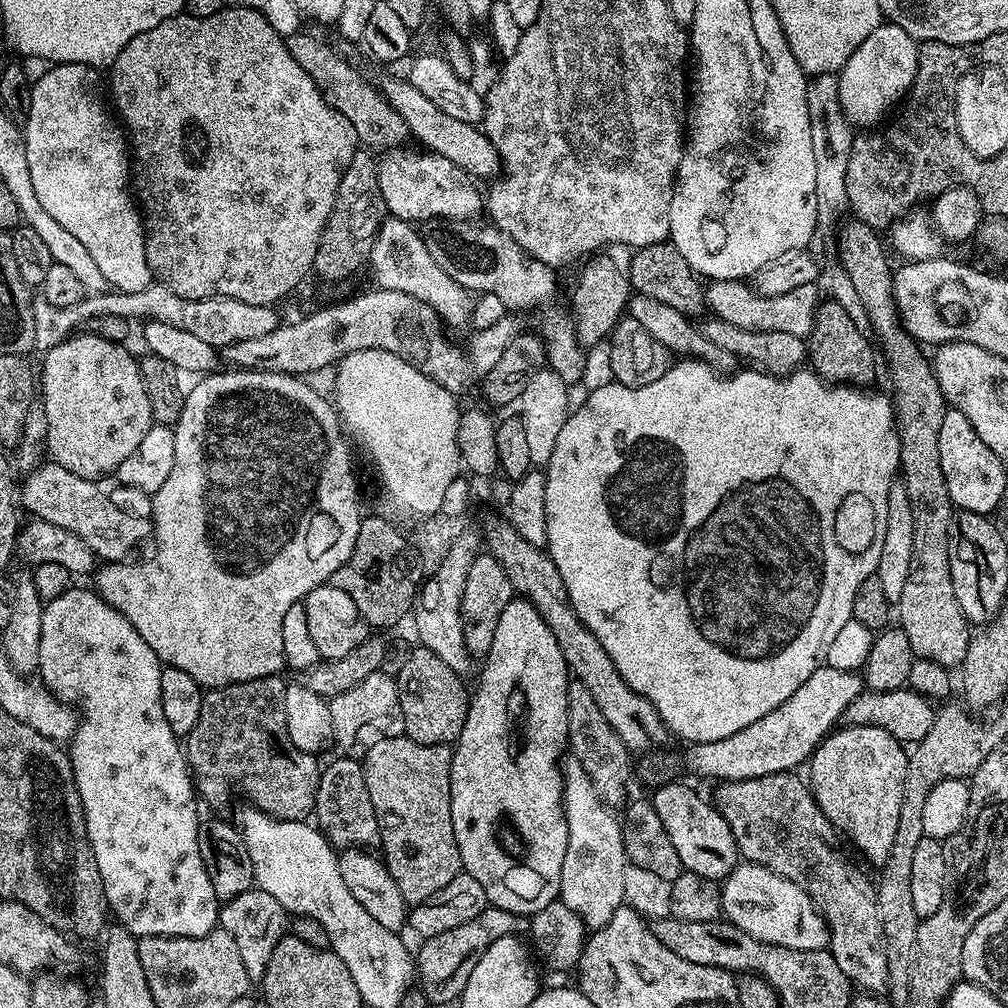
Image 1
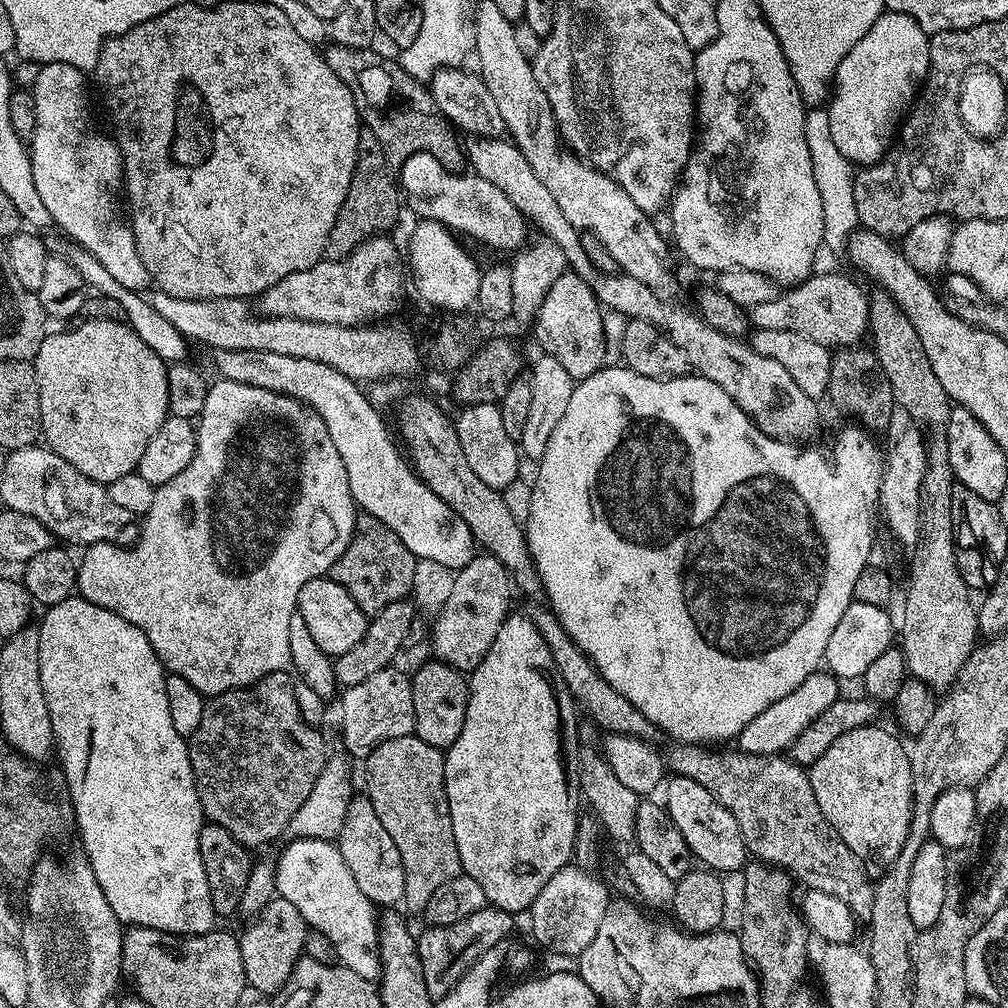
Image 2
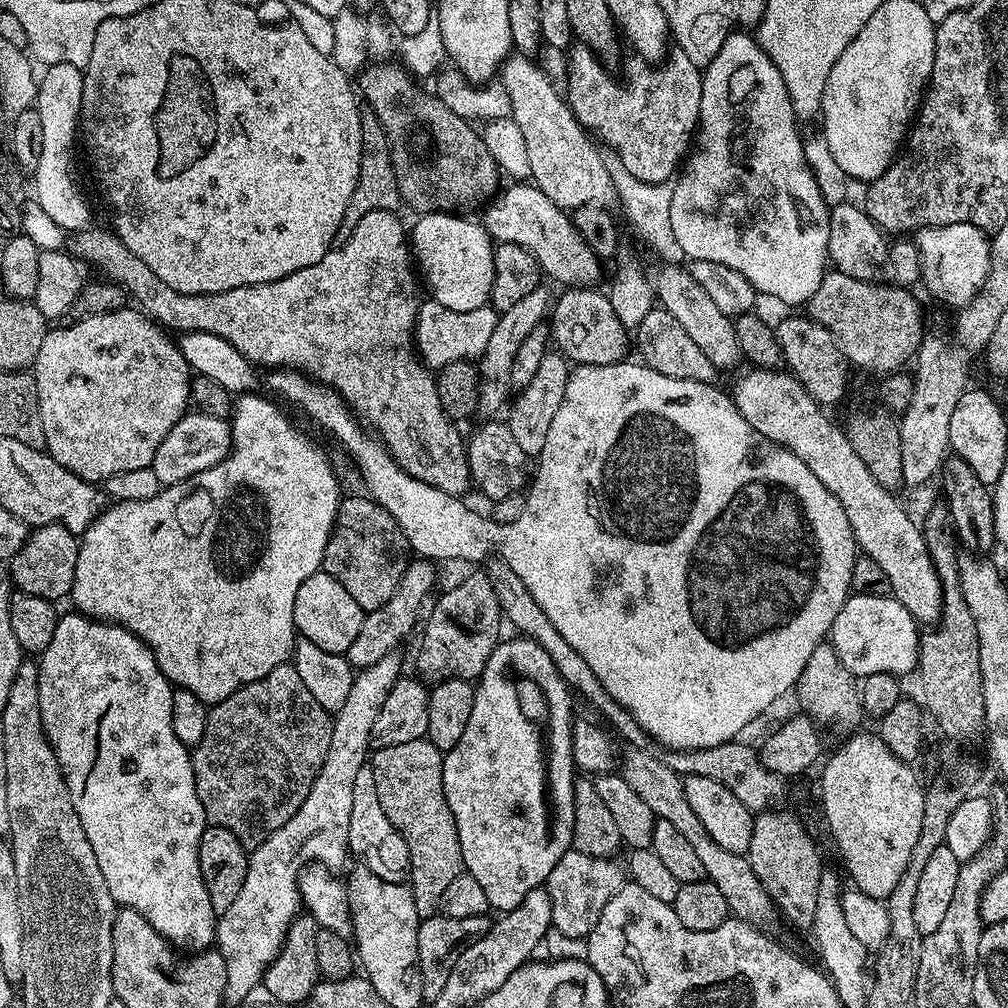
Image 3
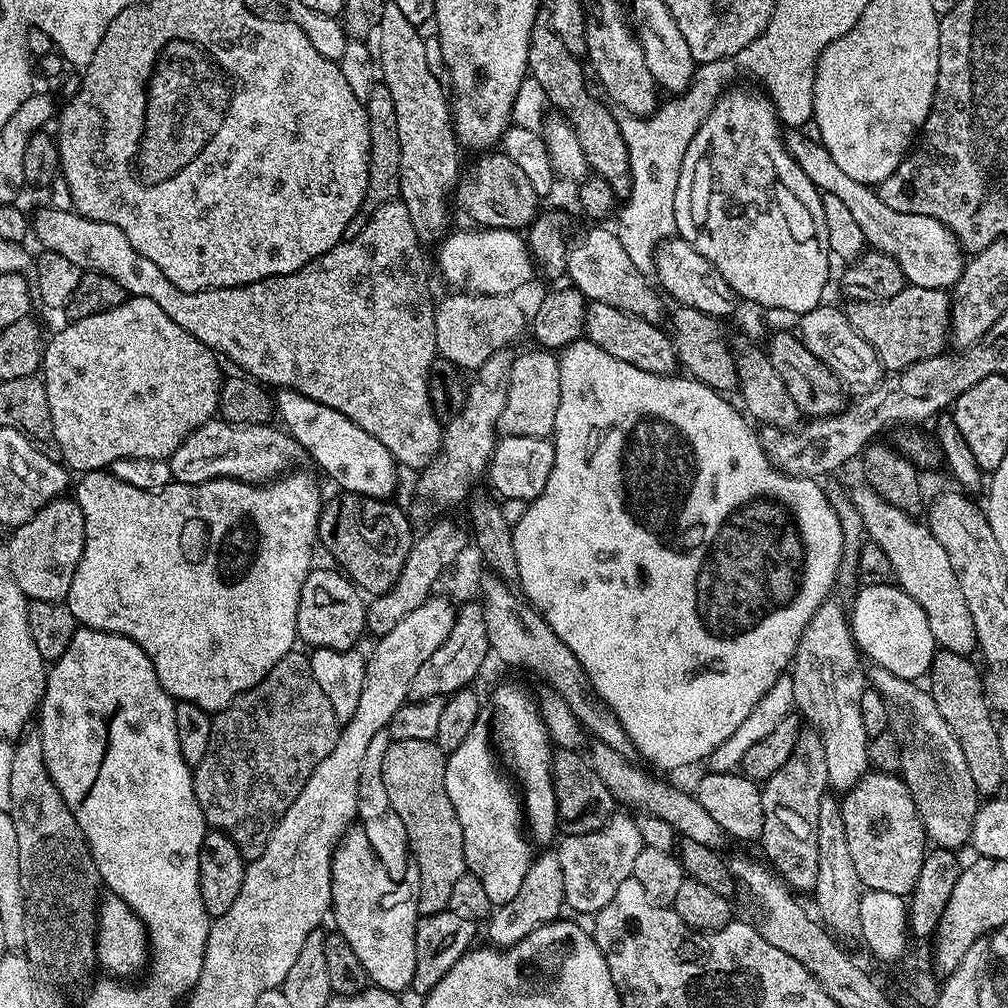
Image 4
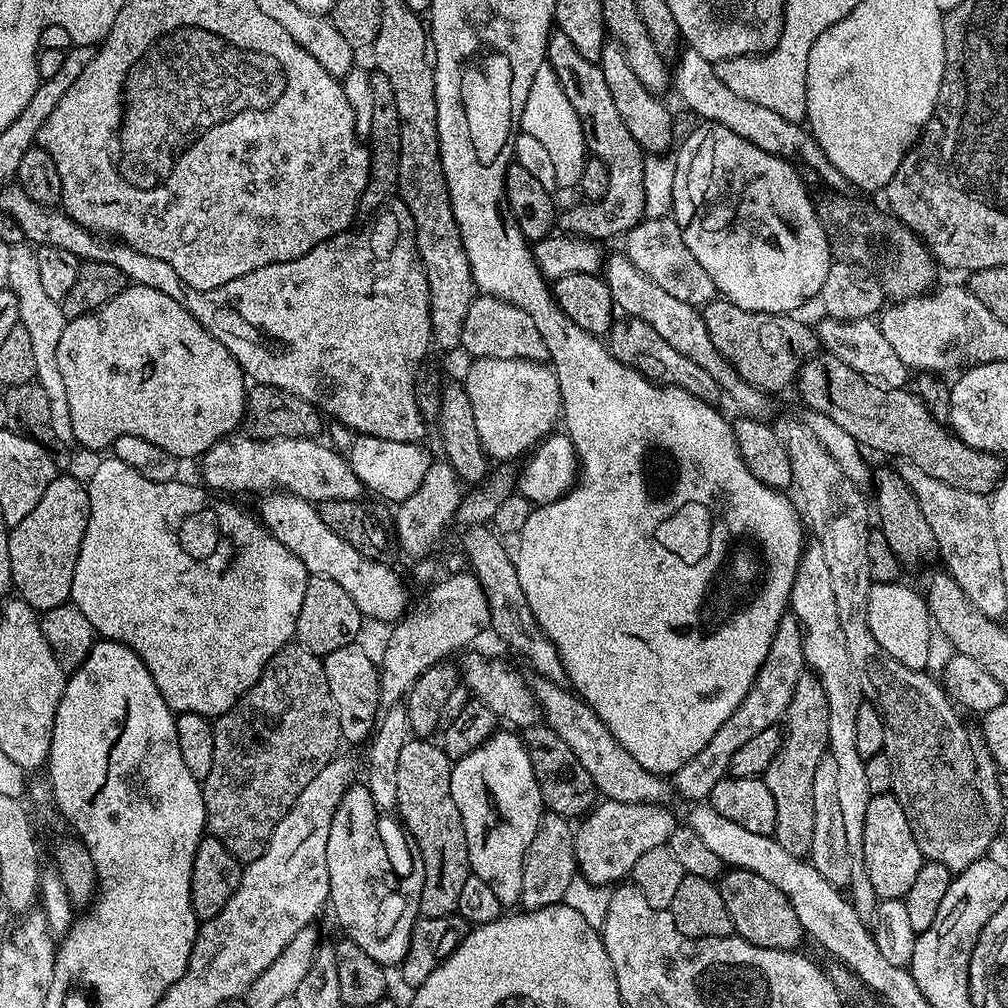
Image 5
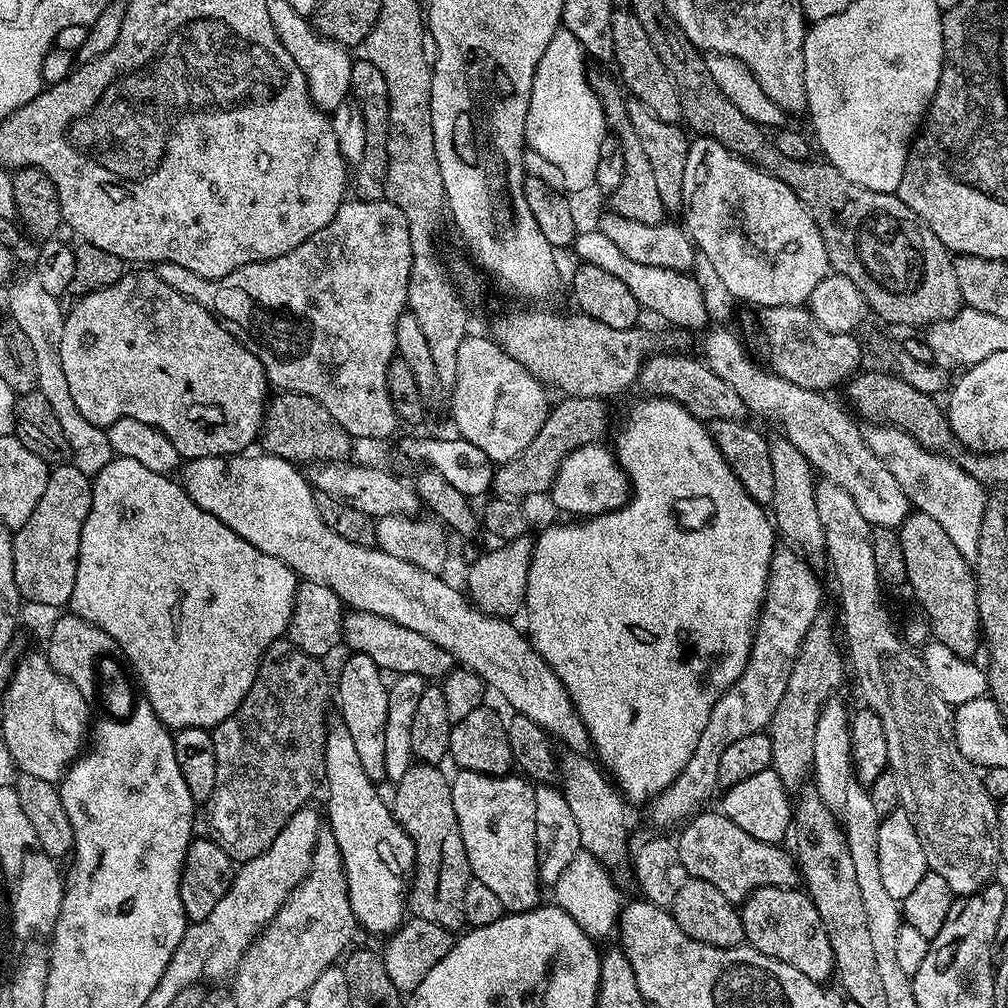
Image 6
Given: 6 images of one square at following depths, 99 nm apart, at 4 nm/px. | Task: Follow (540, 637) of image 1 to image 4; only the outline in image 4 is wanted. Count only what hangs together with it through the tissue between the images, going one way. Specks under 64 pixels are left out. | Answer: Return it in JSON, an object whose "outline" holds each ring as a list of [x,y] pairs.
{"outline":[[[472,728],[470,734],[466,734],[466,738],[462,738],[462,746],[458,746],[458,750],[447,753],[447,757],[446,774],[444,775],[446,794],[450,794],[450,802],[454,802],[454,814],[458,814],[458,822],[462,826],[464,857],[468,863],[468,872],[474,878],[478,878],[478,882],[482,882],[482,887],[486,889],[486,895],[490,897],[493,906],[510,902],[510,898],[514,898],[514,894],[518,894],[522,881],[526,879],[526,870],[530,870],[534,859],[534,848],[533,845],[520,840],[520,812],[516,812],[516,800],[512,800],[512,792],[508,792],[508,784],[504,784],[504,780],[500,780],[500,772],[496,772],[496,768],[492,768],[492,756],[488,756],[488,740],[484,740],[484,728]]]}

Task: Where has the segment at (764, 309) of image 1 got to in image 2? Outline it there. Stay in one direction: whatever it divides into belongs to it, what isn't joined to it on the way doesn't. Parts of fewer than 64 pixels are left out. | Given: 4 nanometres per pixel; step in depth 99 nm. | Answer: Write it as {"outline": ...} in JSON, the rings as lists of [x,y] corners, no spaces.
{"outline":[[[820,272],[802,283],[781,291],[770,302],[750,309],[753,329],[790,330],[827,346],[856,346],[865,339],[868,329],[868,297],[848,276],[836,272]]]}

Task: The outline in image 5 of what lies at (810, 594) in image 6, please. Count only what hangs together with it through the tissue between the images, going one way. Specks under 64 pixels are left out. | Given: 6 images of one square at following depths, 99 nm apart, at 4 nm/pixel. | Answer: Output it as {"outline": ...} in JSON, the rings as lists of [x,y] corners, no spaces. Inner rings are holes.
{"outline":[[[785,614],[778,622],[778,630],[774,630],[774,638],[770,642],[766,662],[762,662],[762,666],[754,678],[754,686],[748,691],[746,698],[742,698],[738,710],[734,710],[734,714],[730,718],[726,718],[726,722],[722,722],[722,726],[718,726],[718,731],[714,733],[714,738],[710,738],[710,742],[706,742],[706,746],[702,750],[698,750],[698,754],[694,754],[694,758],[690,758],[690,762],[686,762],[686,766],[682,766],[674,774],[677,790],[686,799],[690,800],[689,802],[707,801],[712,795],[714,786],[718,786],[718,782],[728,775],[730,758],[734,758],[734,753],[747,740],[755,738],[760,731],[777,727],[783,721],[786,710],[790,706],[790,697],[794,695],[794,686],[798,686],[798,678],[806,670],[803,656],[803,640],[804,634],[796,617],[792,614]],[[601,799],[592,811],[579,821],[574,832],[576,838],[576,867],[579,875],[592,884],[603,886],[612,886],[625,878],[631,877],[634,862],[638,862],[638,858],[642,858],[642,854],[646,854],[646,850],[665,847],[670,834],[678,826],[678,820],[675,820],[662,807],[664,806],[659,803],[635,804],[634,802]]]}

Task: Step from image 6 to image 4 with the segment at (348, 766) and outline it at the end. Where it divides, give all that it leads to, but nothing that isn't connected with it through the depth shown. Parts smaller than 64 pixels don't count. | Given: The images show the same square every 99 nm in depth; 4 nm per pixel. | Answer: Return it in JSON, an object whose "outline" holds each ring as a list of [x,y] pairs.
{"outline":[[[353,826],[336,843],[332,855],[331,919],[336,919],[335,931],[350,942],[358,962],[366,966],[369,981],[375,987],[407,993],[414,978],[414,934],[416,933],[416,885],[392,880],[382,866],[370,838],[363,828]]]}

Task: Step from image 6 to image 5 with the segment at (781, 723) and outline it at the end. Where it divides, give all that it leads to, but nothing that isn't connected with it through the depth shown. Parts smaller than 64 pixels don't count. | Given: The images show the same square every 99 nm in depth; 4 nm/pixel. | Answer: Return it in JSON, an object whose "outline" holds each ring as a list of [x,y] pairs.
{"outline":[[[805,670],[794,686],[790,706],[782,721],[780,749],[764,772],[763,780],[774,794],[776,831],[774,837],[783,849],[799,857],[807,857],[812,851],[814,838],[814,773],[818,762],[828,753],[828,704],[822,682],[811,671]]]}

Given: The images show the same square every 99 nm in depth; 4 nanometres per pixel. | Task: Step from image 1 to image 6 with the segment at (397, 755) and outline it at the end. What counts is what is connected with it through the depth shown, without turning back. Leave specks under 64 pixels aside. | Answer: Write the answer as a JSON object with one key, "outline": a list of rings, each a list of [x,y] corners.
{"outline":[[[419,762],[413,763],[407,770],[406,774],[395,785],[394,795],[390,801],[391,811],[394,813],[395,823],[401,824],[404,827],[404,832],[408,835],[408,840],[412,843],[412,848],[416,851],[416,873],[412,876],[412,884],[410,880],[410,887],[406,892],[406,904],[410,909],[412,916],[418,918],[426,918],[426,922],[438,922],[438,926],[447,928],[449,930],[457,930],[456,928],[463,929],[464,922],[464,907],[466,906],[466,886],[471,882],[474,877],[472,874],[472,867],[466,858],[466,846],[462,846],[462,830],[458,830],[458,814],[454,814],[454,798],[452,797],[452,781],[446,775],[444,777],[443,767],[434,764],[421,764]]]}

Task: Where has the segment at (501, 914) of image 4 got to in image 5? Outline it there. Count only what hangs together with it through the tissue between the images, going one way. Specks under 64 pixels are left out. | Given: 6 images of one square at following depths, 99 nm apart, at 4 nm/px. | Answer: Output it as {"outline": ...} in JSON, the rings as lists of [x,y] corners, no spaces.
{"outline":[[[545,811],[543,818],[540,819],[538,830],[534,834],[534,842],[530,842],[526,850],[526,858],[522,866],[522,894],[519,907],[531,910],[561,903],[571,880],[577,876],[573,821],[567,816]]]}

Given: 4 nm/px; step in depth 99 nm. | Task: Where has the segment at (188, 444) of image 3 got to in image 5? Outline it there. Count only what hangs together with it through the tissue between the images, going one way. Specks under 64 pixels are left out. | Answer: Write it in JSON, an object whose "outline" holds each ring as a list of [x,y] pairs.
{"outline":[[[247,434],[225,436],[199,457],[200,476],[205,480],[203,483],[212,490],[287,490],[304,500],[311,500],[317,506],[325,500],[357,499],[359,492],[356,491],[361,491],[362,485],[348,461],[327,443],[319,444],[318,441],[319,439],[307,436],[273,440],[255,440]]]}

